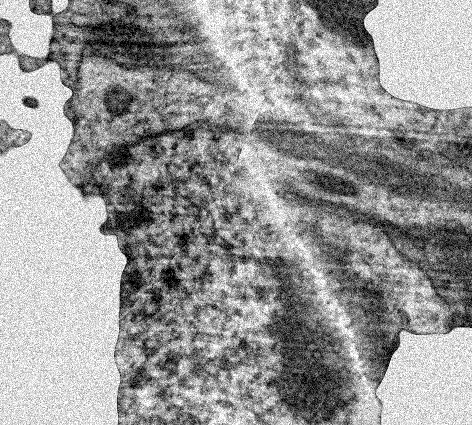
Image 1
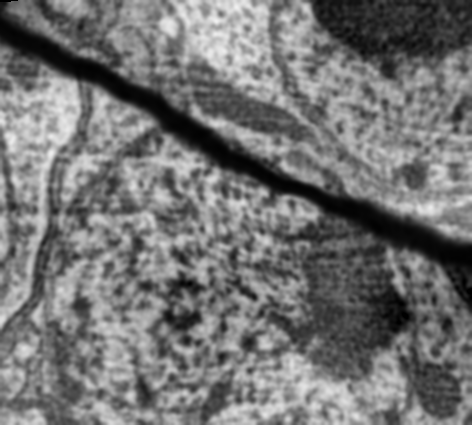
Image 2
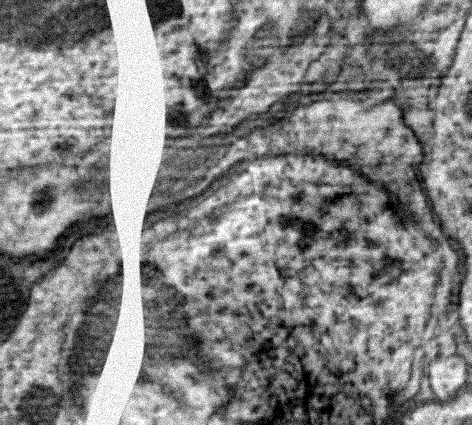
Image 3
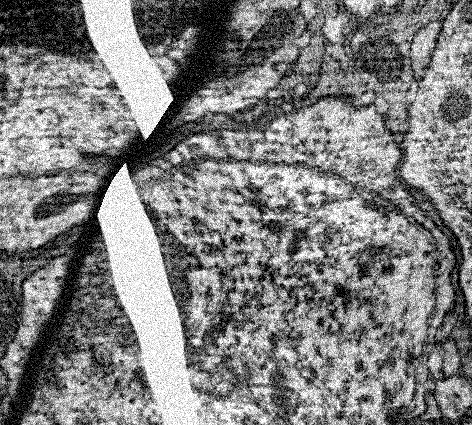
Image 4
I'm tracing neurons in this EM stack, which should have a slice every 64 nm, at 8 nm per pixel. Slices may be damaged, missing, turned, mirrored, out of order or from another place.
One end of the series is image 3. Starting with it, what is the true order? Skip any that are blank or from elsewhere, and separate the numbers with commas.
3, 4, 2, 1

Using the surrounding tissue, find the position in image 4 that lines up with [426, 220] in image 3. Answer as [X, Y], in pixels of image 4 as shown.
[409, 211]

